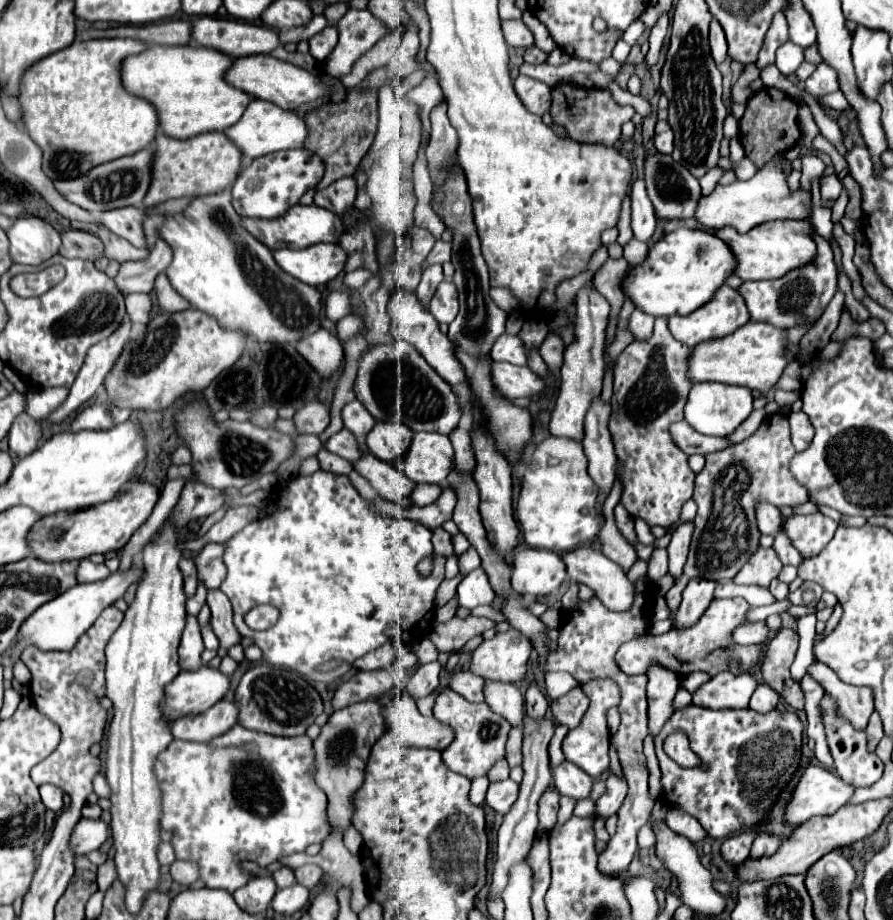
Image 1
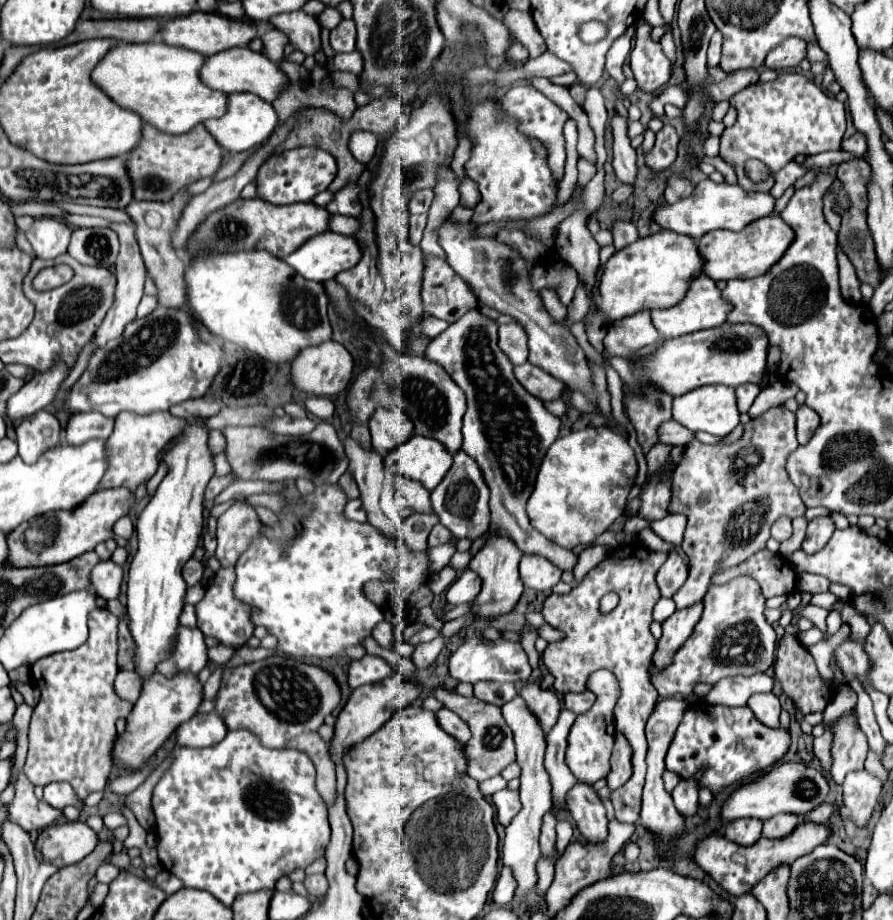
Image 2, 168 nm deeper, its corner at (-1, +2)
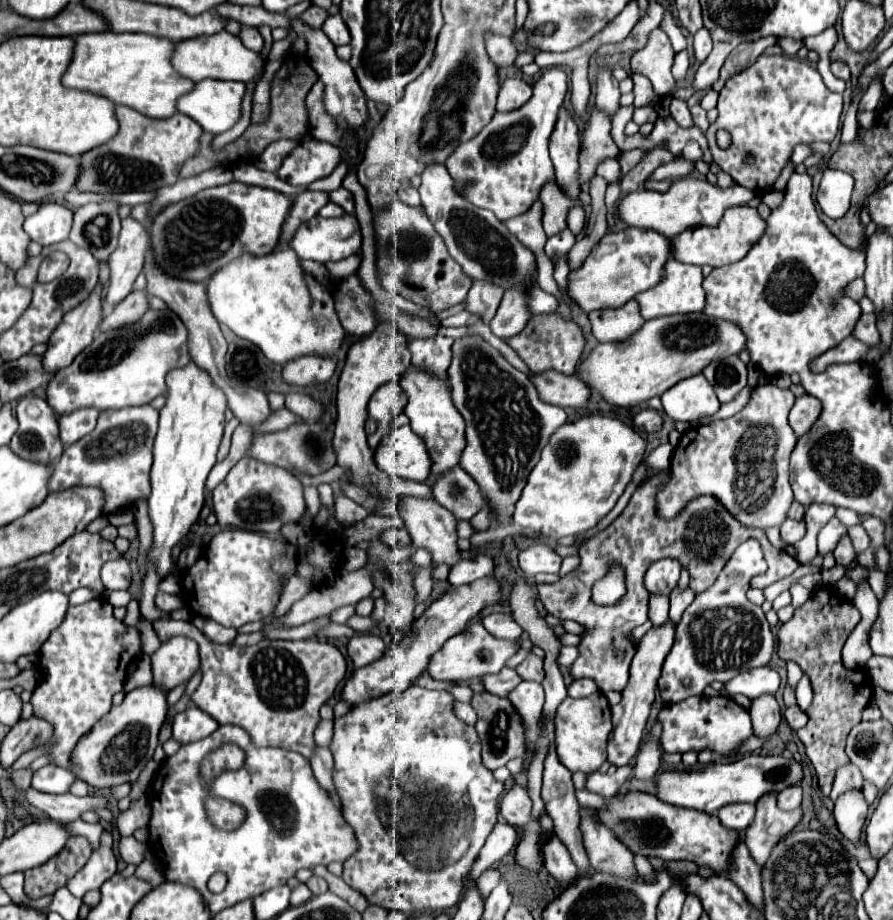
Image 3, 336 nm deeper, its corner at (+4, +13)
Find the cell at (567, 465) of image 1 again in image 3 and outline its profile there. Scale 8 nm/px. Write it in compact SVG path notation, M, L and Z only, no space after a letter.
M585 415L575 423L561 425L549 439L547 447L541 453L539 463L533 467L527 485L515 503L513 521L521 529L533 529L541 535L563 539L563 537L577 537L593 529L617 503L623 495L625 487L629 485L635 469L643 461L645 455L645 439L625 423L605 415Z

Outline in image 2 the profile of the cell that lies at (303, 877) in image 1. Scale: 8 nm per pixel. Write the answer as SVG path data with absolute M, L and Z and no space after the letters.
M308 874L304 878L304 886L306 886L306 890L308 890L310 896L318 896L320 898L328 890L328 880L326 880L324 874Z

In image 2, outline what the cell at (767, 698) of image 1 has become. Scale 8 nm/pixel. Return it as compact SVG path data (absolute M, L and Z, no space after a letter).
M774 692L768 694L756 694L748 700L748 708L754 712L754 716L766 724L766 726L780 726L778 716L780 716L780 700Z

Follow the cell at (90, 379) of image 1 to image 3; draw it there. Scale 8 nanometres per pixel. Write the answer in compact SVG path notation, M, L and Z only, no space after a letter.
M133 217L123 219L119 245L107 261L111 267L111 277L107 287L107 305L117 305L121 299L125 299L131 293L133 281L143 269L147 245L149 245L147 227L135 221Z

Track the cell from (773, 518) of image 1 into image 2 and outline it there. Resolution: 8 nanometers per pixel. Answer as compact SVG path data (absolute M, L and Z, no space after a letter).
M780 518L772 524L772 538L776 538L778 542L788 540L792 534L792 520L790 518Z

